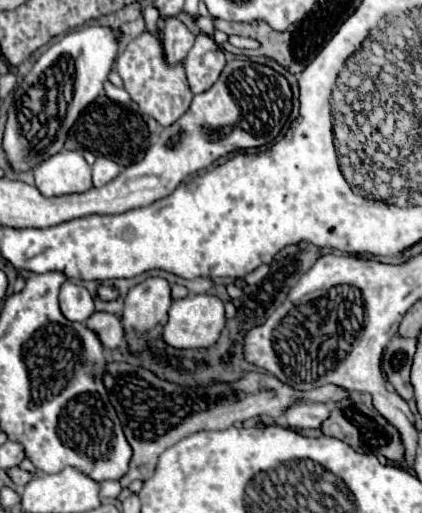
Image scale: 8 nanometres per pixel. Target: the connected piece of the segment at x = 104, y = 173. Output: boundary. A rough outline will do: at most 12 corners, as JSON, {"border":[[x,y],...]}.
{"border":[[105,156],[93,164],[93,186],[105,186],[121,166]]}

